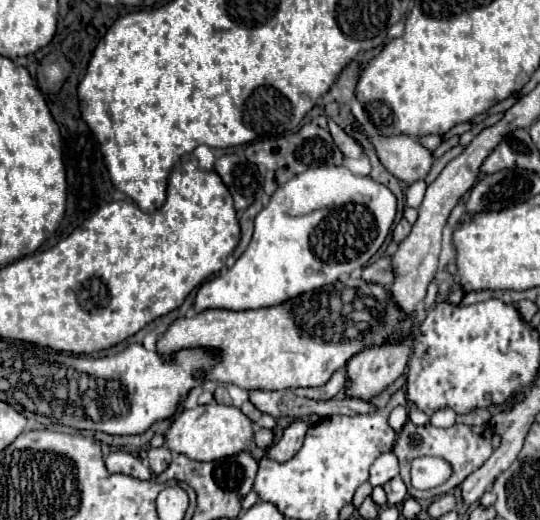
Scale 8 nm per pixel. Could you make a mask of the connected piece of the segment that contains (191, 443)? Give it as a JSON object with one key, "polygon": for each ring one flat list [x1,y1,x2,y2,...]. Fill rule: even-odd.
{"polygon":[[212,402,182,410,182,414,178,414,166,430,164,440,172,452,186,454,190,460,218,460,230,454,238,454,240,450,248,450,248,444,252,442,252,422,238,408]]}

